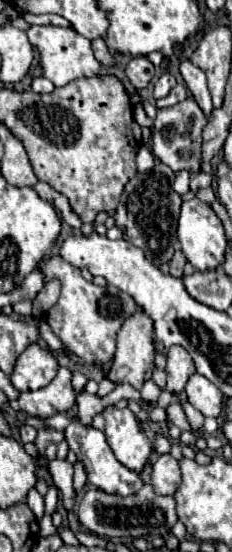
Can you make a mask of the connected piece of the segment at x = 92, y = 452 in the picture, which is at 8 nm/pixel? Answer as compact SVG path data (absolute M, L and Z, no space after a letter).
M75 418L67 428L65 428L65 440L69 444L71 450L75 450L75 454L81 458L83 466L85 466L85 472L87 472L87 478L91 484L95 484L97 488L109 492L109 494L121 494L121 496L131 496L135 492L139 492L139 488L143 486L141 478L137 472L125 468L111 452L109 444L105 442L105 436L103 432L95 430L95 428L85 428L79 424L79 420Z

